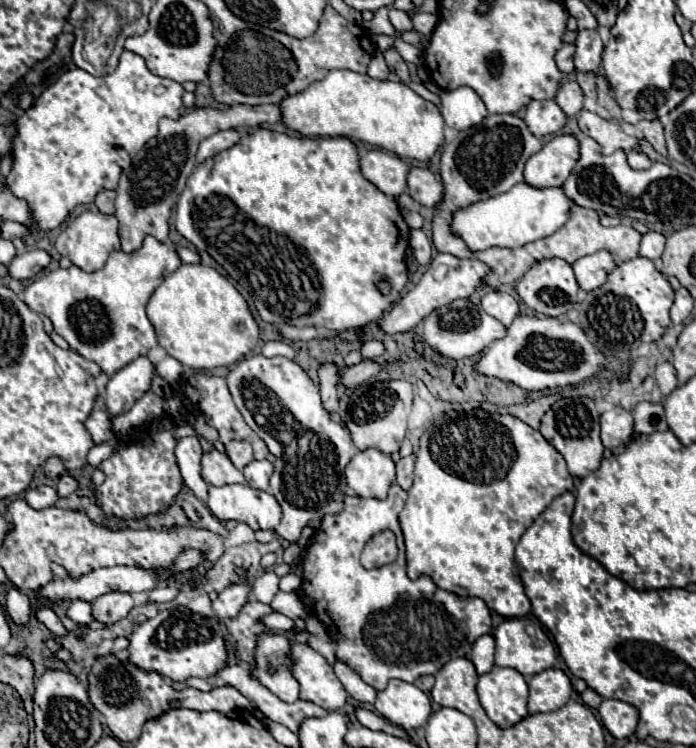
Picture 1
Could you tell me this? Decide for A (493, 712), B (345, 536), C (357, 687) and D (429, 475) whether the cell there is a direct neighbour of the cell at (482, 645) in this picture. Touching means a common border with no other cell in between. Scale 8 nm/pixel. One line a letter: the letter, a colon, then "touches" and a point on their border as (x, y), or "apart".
A: touches (487, 671)
B: touches (475, 641)
C: apart
D: apart

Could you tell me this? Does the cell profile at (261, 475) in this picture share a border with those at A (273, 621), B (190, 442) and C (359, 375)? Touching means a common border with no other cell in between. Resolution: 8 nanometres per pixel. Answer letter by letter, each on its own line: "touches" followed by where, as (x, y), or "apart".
A: apart
B: apart
C: apart

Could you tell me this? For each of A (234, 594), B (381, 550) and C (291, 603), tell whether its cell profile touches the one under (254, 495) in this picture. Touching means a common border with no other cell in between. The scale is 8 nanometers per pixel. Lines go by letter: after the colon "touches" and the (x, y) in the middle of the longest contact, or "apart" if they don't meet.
A: apart
B: apart
C: apart

